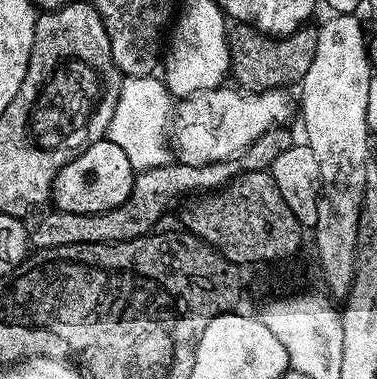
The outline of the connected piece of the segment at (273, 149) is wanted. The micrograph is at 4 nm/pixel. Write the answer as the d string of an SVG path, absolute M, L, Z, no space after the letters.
M287 126L271 128L252 142L238 158L223 160L218 164L194 168L182 162L172 162L160 168L151 168L147 172L138 173L133 182L133 190L126 202L121 207L108 212L73 214L51 210L48 216L40 218L36 228L30 229L30 247L42 250L70 244L116 244L122 240L137 240L140 237L146 237L156 227L154 224L166 214L171 200L177 199L178 196L183 196L186 192L206 194L222 188L230 180L235 179L240 172L262 172L270 169L277 154L281 154L286 148L293 147L297 142L297 136L294 136L290 130L291 128Z

